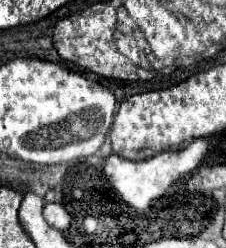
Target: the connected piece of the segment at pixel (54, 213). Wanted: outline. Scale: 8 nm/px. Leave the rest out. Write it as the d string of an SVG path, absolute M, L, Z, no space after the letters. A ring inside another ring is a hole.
M44 203L44 219L58 231L70 225L70 215L60 203Z

